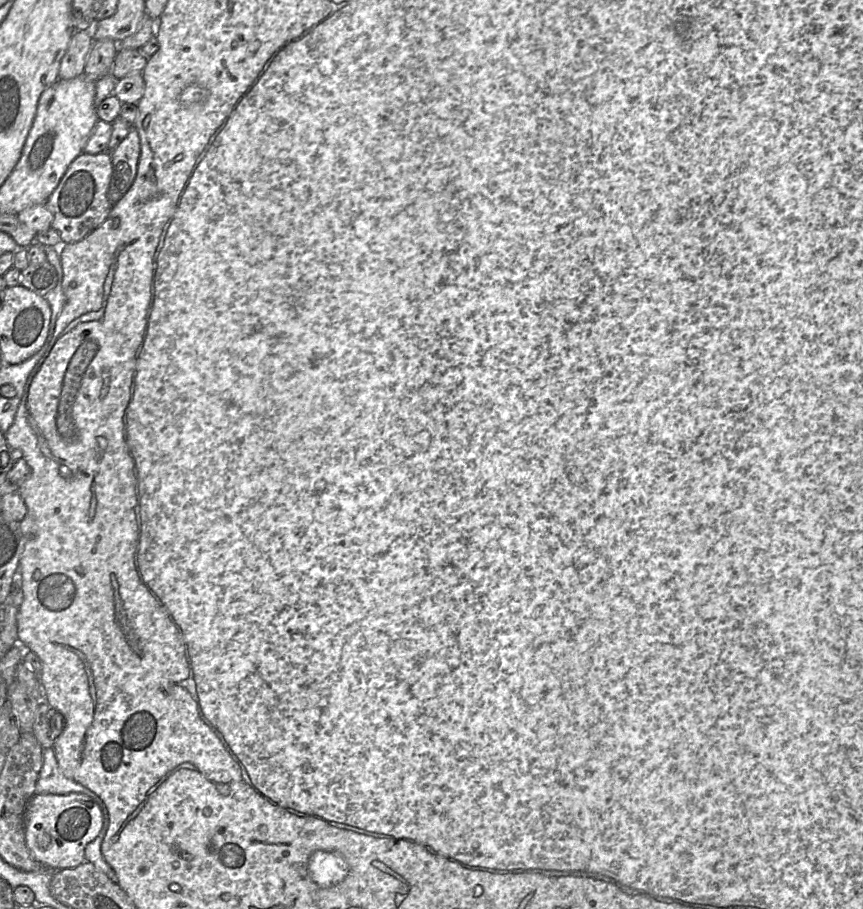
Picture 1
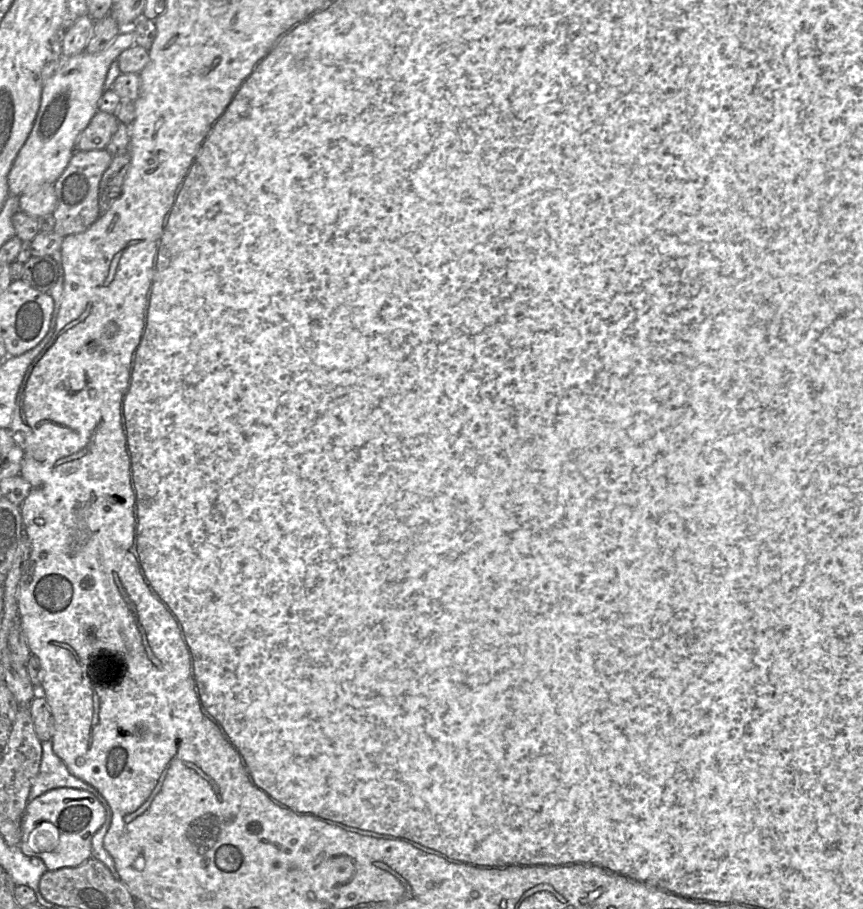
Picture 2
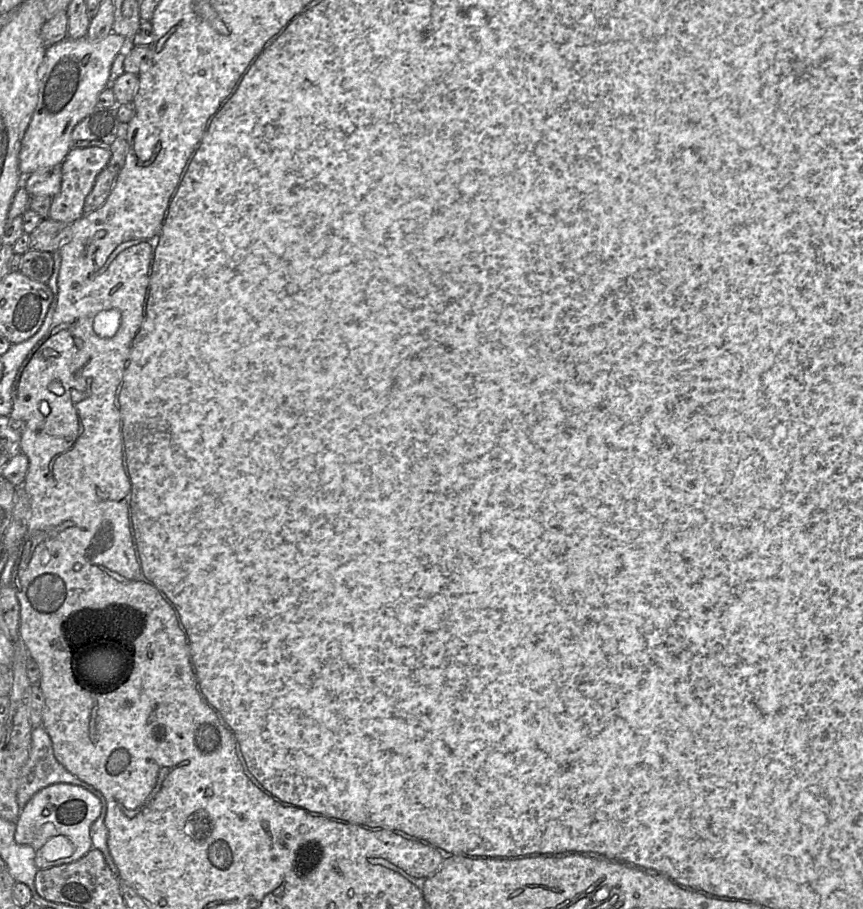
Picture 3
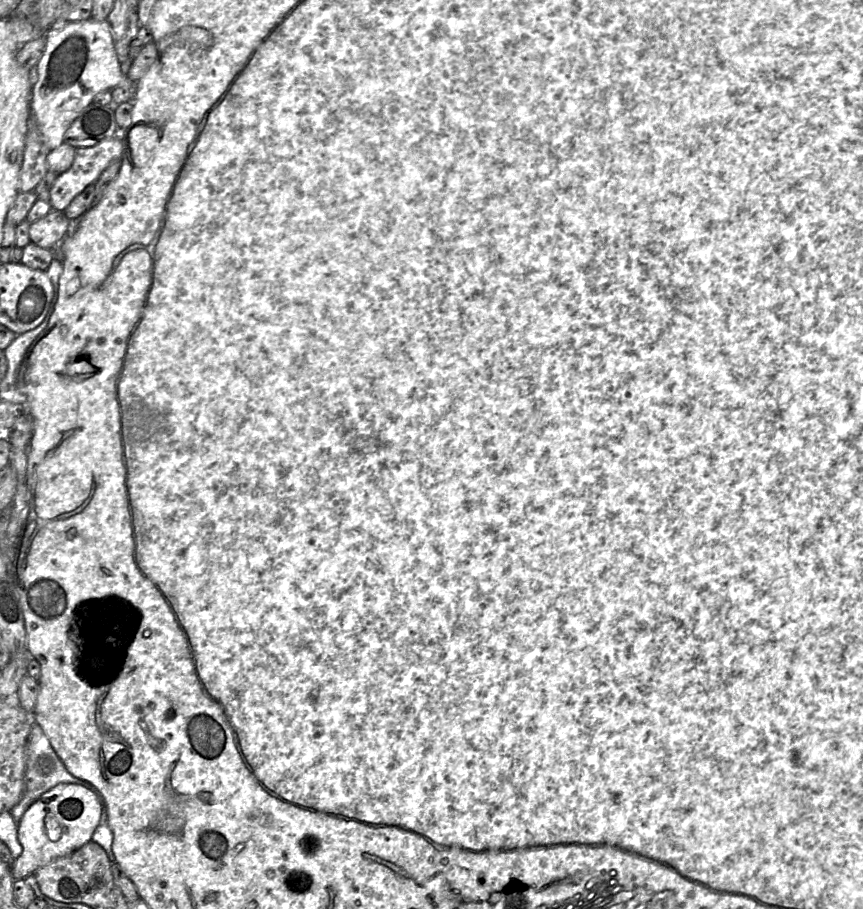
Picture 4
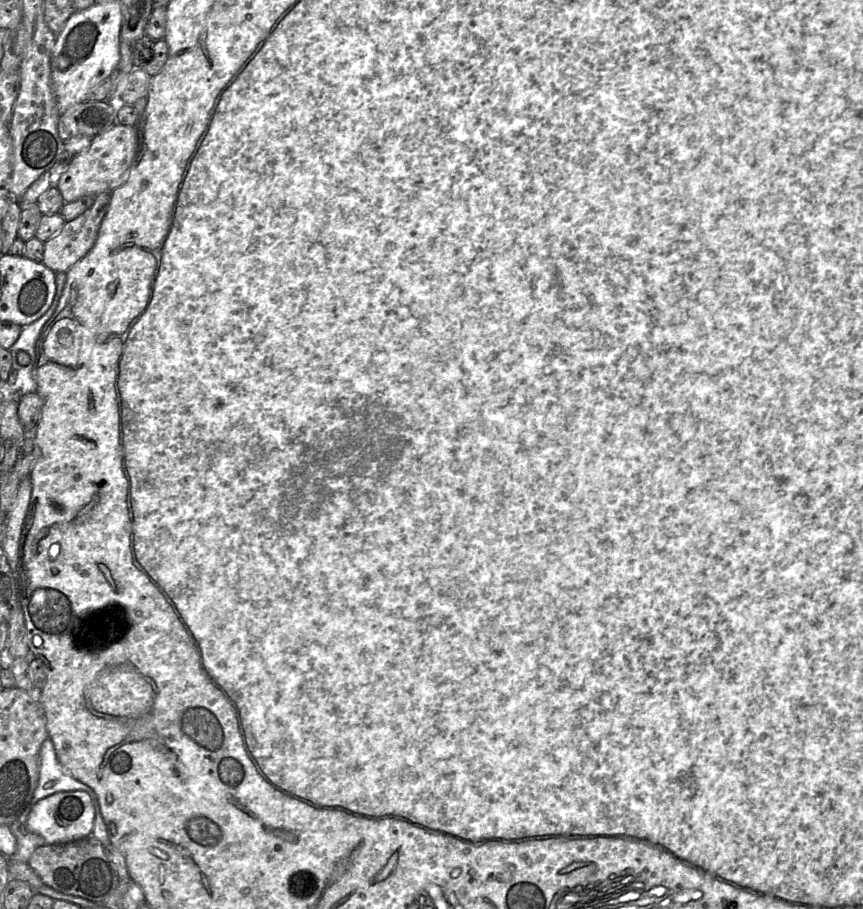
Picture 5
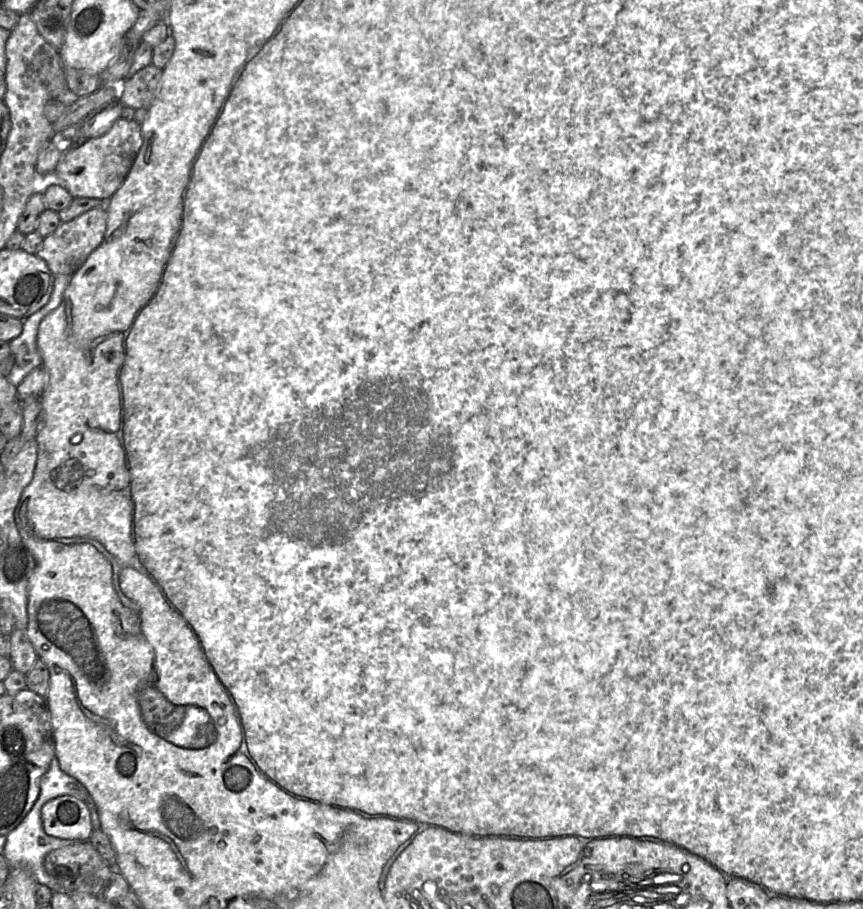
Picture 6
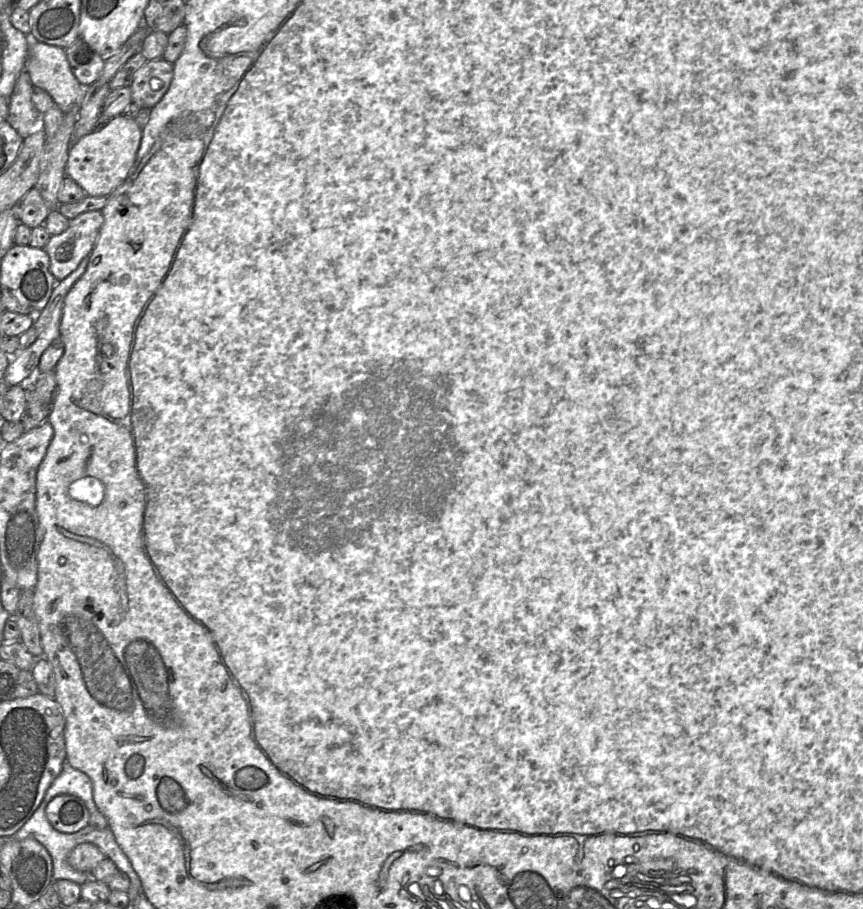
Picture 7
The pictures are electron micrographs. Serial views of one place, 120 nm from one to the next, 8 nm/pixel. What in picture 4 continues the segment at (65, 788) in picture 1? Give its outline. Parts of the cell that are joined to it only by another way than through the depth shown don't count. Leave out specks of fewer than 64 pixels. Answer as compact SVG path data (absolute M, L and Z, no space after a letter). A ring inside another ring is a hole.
M34 723L31 732L29 734L27 745L26 745L26 769L25 769L25 780L24 780L24 791L23 795L20 799L20 801L11 809L10 813L12 814L16 824L20 821L21 817L24 815L24 813L27 811L27 809L37 800L41 797L42 794L50 790L51 788L55 787L58 784L61 783L74 783L79 784L81 786L84 786L85 788L88 788L91 790L97 797L99 804L100 804L100 815L101 815L101 806L103 803L103 796L100 793L100 791L91 783L82 780L80 778L77 778L73 776L65 767L61 759L58 757L56 752L54 751L50 741L48 740L46 734L42 730L42 728L37 724Z

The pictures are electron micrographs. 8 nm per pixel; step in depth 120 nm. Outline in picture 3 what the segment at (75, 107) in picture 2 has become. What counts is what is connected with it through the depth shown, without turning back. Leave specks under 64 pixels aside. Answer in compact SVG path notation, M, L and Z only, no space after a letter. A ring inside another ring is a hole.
M114 32L100 41L66 37L47 47L38 102L19 152L21 175L28 177L41 168L61 165L72 148L74 127L96 108L98 96L111 84L110 73L115 57L127 47L128 41Z

